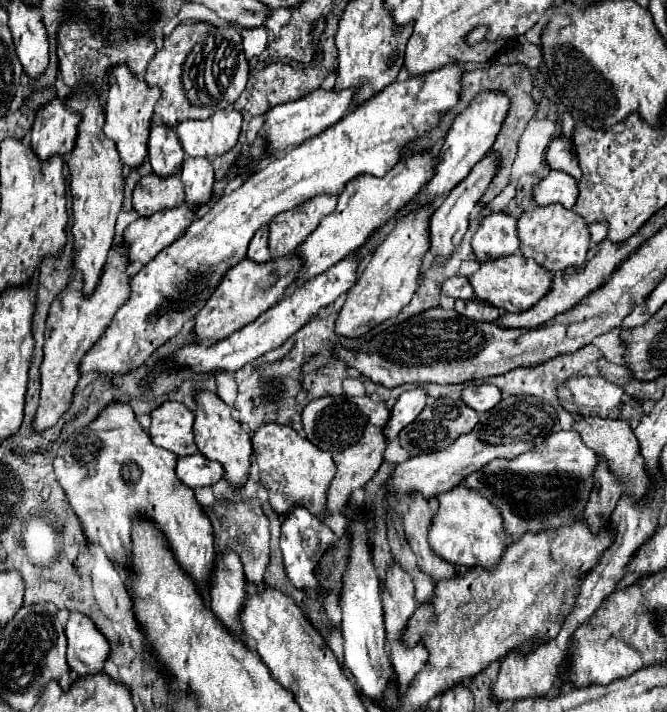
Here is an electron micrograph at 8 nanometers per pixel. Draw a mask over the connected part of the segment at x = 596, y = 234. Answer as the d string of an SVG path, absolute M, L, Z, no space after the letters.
M594 222L594 224L590 224L588 228L590 228L590 236L592 236L592 242L594 242L594 244L602 242L602 240L606 238L606 234L608 234L608 232L606 232L606 222L600 222L600 224Z

